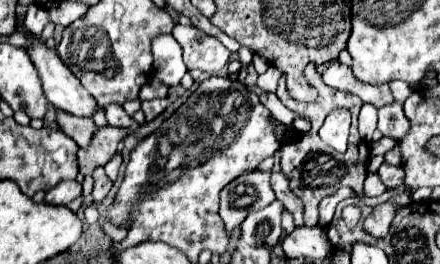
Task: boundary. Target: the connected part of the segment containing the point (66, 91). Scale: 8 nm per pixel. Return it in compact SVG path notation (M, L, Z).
M22 18L16 20L16 30L22 32L30 42L28 46L24 48L30 56L30 60L34 62L34 66L38 68L38 76L42 80L42 90L44 90L44 96L48 98L48 102L64 112L70 112L70 114L76 114L76 116L92 116L94 110L96 110L96 102L94 98L82 88L82 84L78 82L78 78L68 70L68 66L60 60L60 56L56 54L56 50L48 48L46 46L46 40L42 36L36 36L36 34L30 34L26 28L24 28L24 22Z

